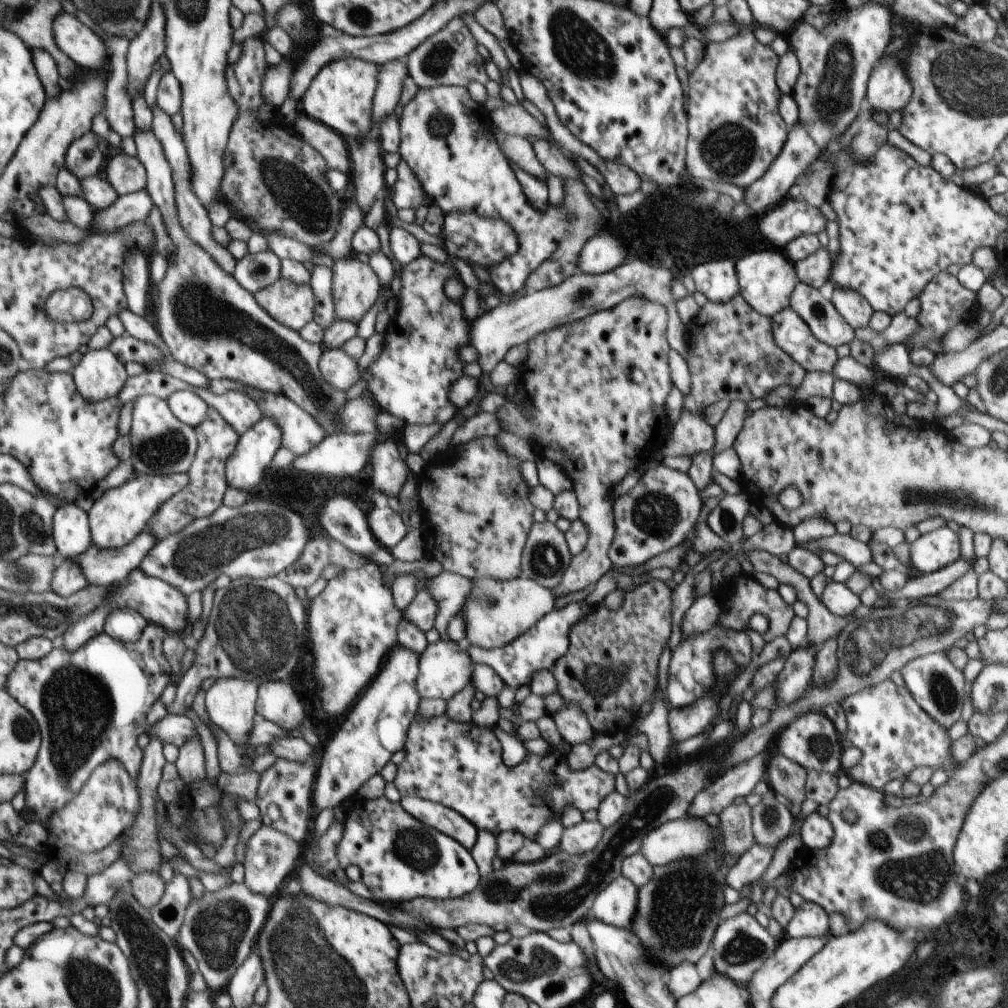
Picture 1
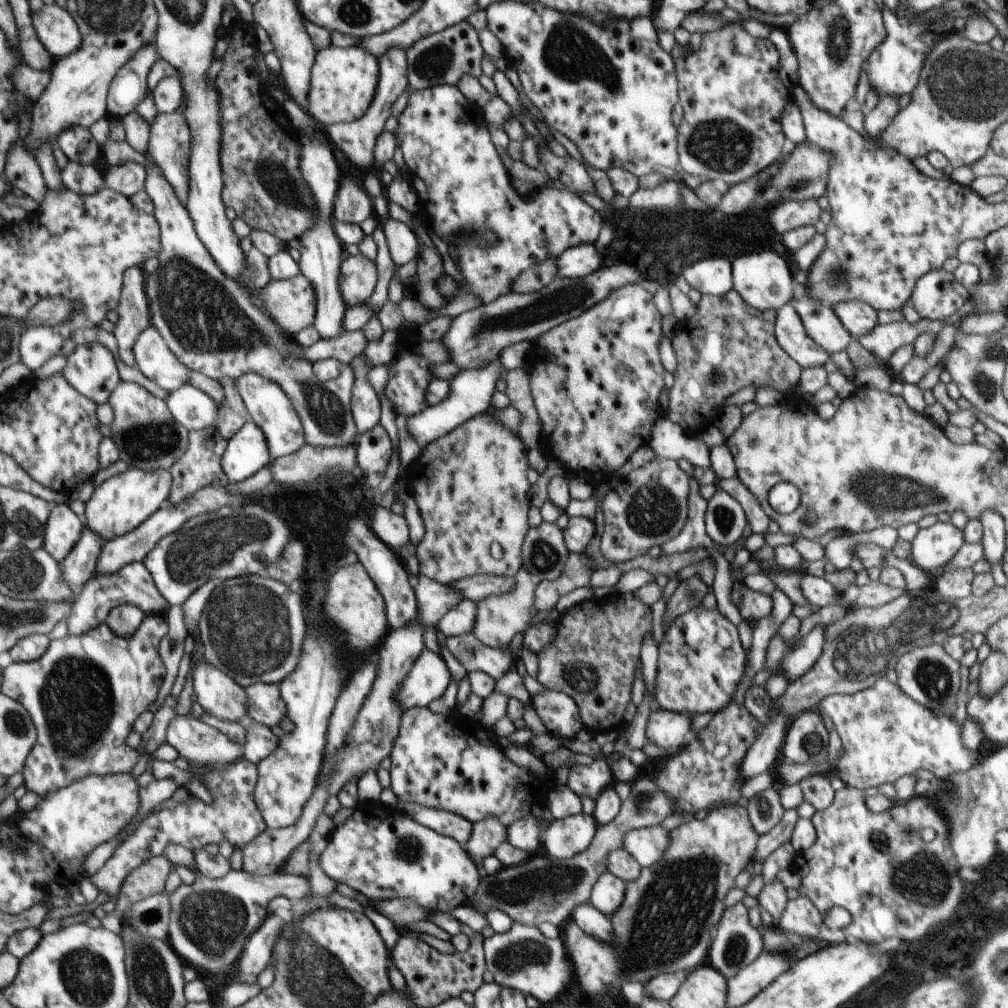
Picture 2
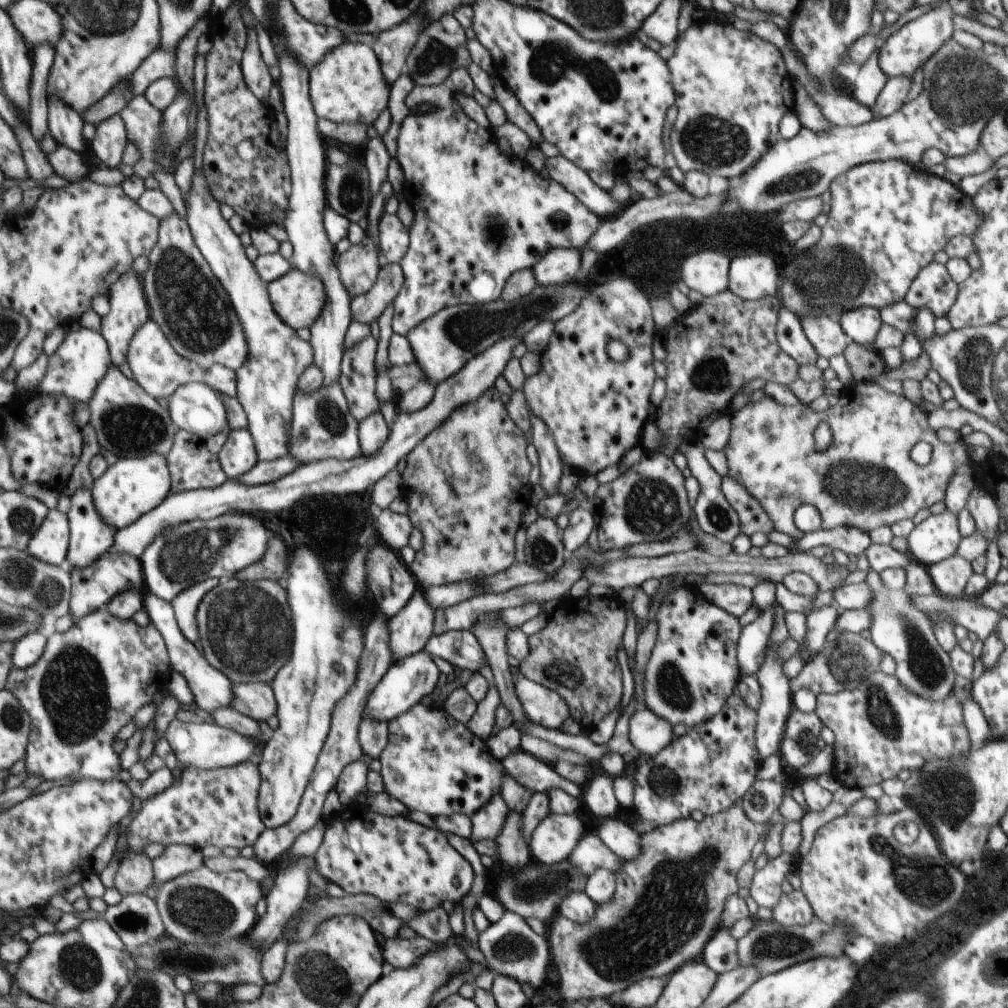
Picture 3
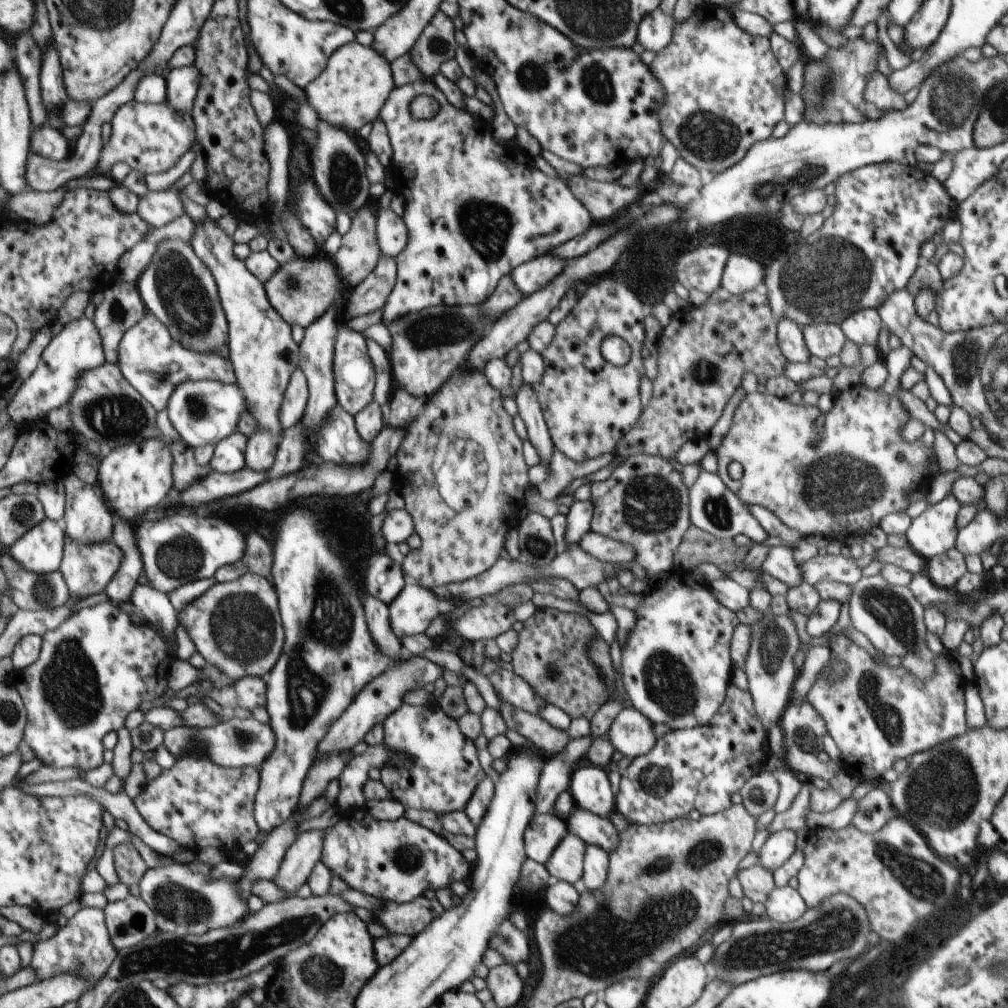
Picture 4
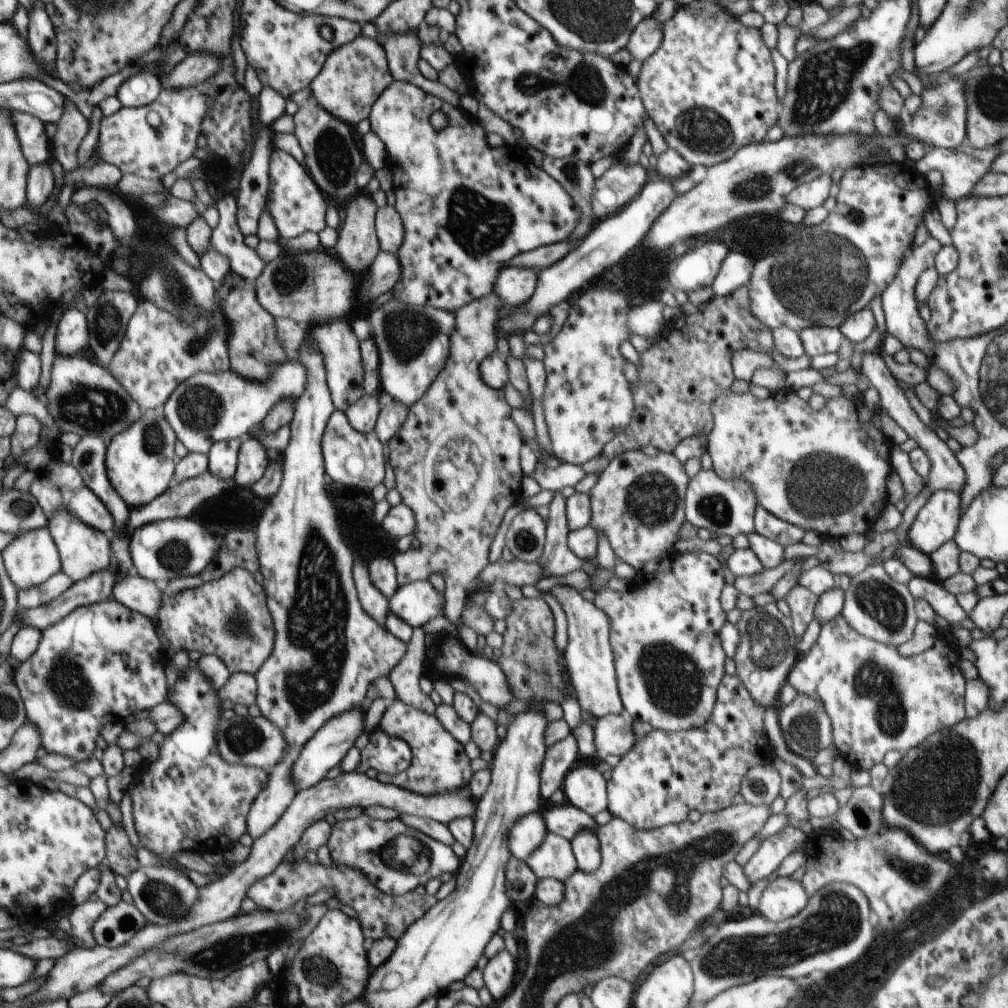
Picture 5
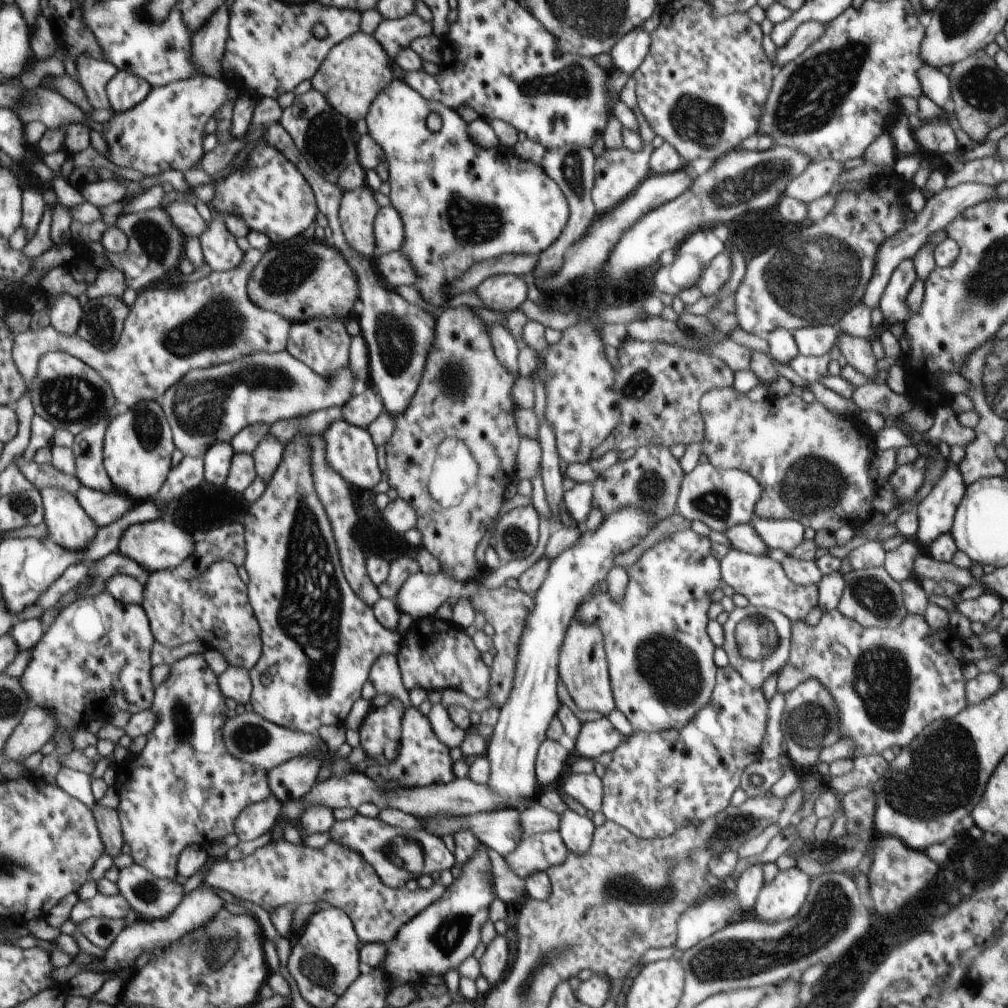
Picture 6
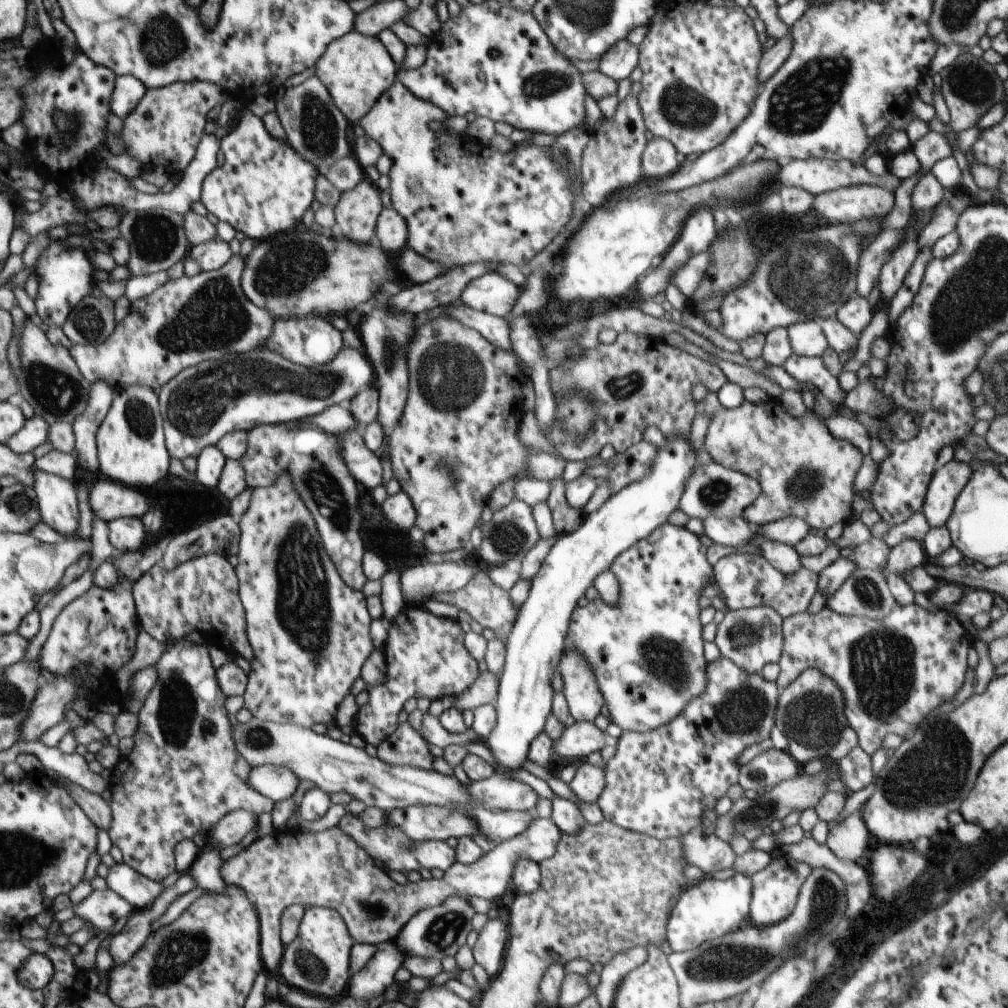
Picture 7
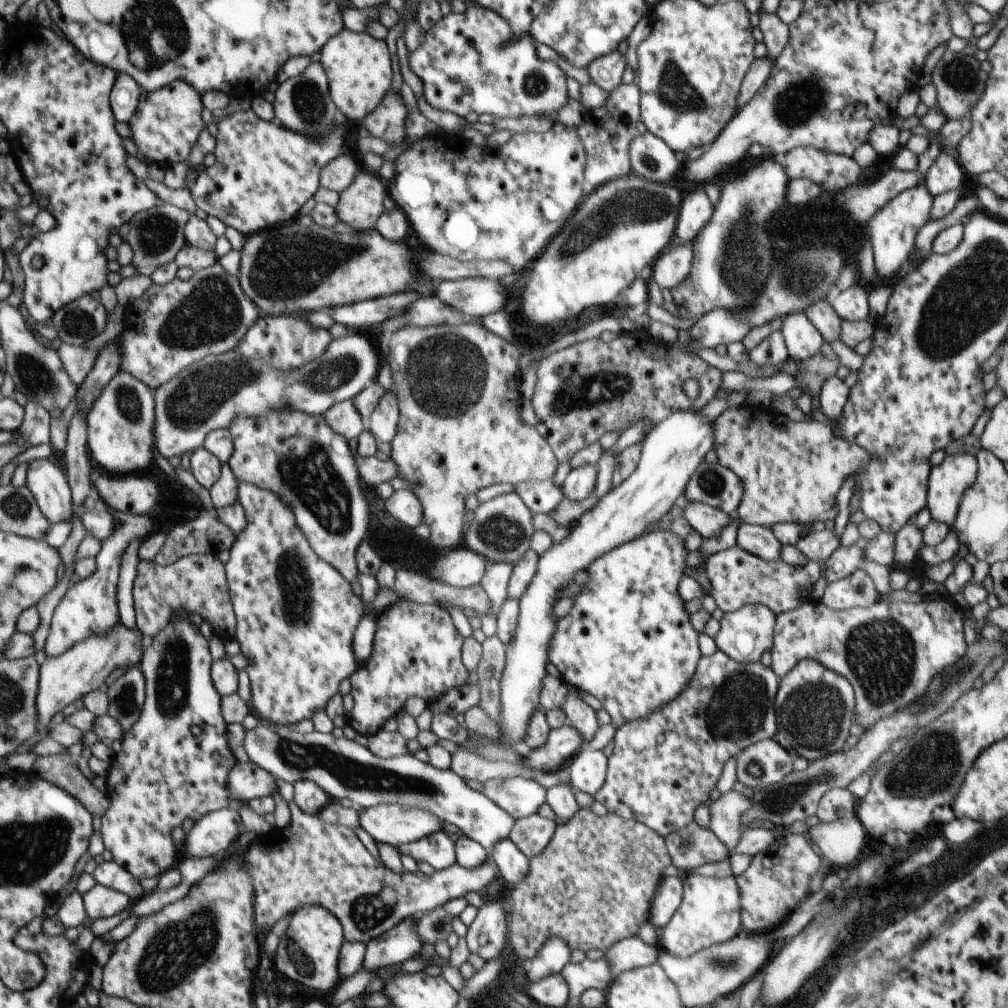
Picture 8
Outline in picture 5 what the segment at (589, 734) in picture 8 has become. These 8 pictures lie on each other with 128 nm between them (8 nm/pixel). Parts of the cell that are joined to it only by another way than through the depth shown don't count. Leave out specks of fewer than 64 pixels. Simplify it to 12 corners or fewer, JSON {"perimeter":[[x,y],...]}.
{"perimeter":[[570,586],[564,664],[581,709],[624,713],[609,618]]}

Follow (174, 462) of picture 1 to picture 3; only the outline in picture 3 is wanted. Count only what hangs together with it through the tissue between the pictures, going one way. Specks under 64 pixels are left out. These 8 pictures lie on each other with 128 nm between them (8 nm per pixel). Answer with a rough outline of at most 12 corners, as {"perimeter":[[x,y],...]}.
{"perimeter":[[111,365],[88,406],[119,459],[166,456],[180,428]]}

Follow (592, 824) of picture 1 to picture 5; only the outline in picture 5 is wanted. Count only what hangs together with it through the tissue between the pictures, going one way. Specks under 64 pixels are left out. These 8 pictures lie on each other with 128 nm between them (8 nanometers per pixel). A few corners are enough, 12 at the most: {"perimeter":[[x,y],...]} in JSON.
{"perimeter":[[530,813],[508,832],[512,857],[527,859],[548,834],[543,814]]}

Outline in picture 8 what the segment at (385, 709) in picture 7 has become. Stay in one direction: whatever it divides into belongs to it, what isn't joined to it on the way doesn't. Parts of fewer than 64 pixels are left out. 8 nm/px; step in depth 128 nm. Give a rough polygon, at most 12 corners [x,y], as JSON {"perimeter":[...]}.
{"perimeter":[[400,599],[348,676],[346,725],[372,737],[408,698],[467,684],[444,607]]}

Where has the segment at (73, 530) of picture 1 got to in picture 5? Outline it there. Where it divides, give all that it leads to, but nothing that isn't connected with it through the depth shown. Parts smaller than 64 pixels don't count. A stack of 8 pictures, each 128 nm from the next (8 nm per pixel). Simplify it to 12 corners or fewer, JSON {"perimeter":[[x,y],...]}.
{"perimeter":[[48,528],[18,535],[1,551],[17,590],[63,569]]}

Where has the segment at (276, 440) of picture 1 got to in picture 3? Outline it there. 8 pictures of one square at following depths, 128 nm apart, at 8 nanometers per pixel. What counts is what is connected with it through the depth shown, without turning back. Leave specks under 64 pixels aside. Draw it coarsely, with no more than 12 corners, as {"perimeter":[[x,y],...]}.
{"perimeter":[[232,429],[218,454],[228,479],[260,461],[246,429]]}

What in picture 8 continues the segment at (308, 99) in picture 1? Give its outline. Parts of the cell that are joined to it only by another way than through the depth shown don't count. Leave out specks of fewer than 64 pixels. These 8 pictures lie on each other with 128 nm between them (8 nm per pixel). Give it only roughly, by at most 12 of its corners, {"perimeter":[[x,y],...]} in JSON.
{"perimeter":[[344,28],[320,50],[332,101],[349,122],[392,84],[385,40]]}

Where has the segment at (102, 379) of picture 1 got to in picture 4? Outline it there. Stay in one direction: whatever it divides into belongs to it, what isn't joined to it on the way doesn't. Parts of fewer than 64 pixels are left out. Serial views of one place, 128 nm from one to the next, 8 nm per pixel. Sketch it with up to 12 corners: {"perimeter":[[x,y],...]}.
{"perimeter":[[86,317],[64,324],[9,401],[19,428],[65,407],[106,363]]}

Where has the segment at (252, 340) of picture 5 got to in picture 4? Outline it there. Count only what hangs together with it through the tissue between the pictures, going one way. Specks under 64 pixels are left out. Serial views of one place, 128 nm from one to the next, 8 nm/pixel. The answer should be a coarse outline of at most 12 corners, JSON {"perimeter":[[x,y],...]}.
{"perimeter":[[209,217],[191,242],[218,284],[227,358],[258,426],[245,467],[272,468],[298,369],[292,327]]}

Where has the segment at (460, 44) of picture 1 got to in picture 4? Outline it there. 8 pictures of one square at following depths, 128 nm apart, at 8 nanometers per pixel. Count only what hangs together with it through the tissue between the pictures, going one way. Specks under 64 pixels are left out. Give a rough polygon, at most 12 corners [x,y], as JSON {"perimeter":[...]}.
{"perimeter":[[436,12],[411,49],[427,80],[456,54],[453,20]]}

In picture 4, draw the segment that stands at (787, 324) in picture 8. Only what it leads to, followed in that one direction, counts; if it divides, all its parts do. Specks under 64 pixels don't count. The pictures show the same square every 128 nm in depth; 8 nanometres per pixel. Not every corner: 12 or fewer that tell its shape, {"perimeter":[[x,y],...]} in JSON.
{"perimeter":[[836,324],[801,330],[811,356],[839,355],[847,342]]}

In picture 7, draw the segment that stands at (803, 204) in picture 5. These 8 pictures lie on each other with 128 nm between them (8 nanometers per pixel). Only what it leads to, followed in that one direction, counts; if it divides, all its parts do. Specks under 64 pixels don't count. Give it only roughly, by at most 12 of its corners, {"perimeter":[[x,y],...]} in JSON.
{"perimeter":[[790,160],[783,186],[816,197],[842,187],[886,182],[850,160]]}

